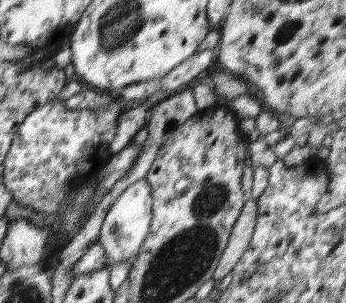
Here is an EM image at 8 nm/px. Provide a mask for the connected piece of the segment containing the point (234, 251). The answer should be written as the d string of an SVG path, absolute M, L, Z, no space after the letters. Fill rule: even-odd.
M254 199L246 200L241 214L231 230L225 251L221 254L218 267L213 273L214 281L221 281L239 262L250 244L258 218L258 204Z

